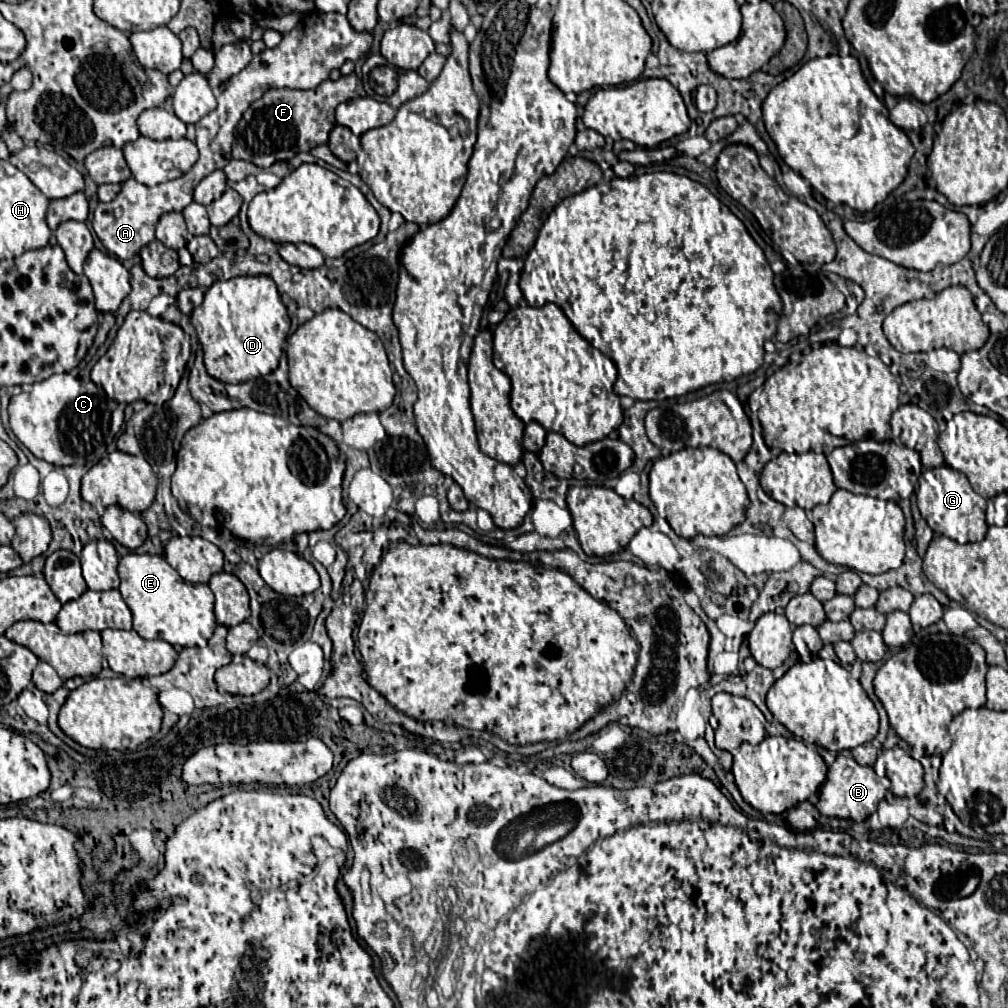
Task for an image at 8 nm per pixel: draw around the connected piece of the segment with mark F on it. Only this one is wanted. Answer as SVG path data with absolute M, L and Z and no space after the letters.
M349 74L339 80L325 80L315 90L267 90L239 120L233 142L233 158L253 162L259 168L269 168L279 160L291 160L299 152L309 152L319 144L327 144L329 134L335 128L335 108L341 102L357 98L361 94L359 84L361 80L357 74Z

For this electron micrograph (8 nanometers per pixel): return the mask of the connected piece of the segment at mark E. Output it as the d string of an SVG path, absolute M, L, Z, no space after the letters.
M129 552L119 560L119 578L121 586L119 592L129 606L133 614L133 630L143 638L159 638L169 644L179 646L207 646L213 630L215 630L214 595L207 584L191 584L179 578L179 574L165 562L163 556L151 556L151 554L135 554Z

